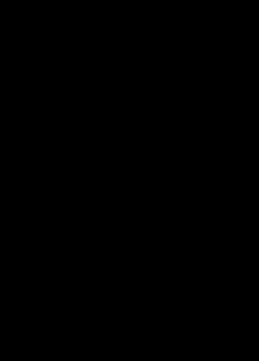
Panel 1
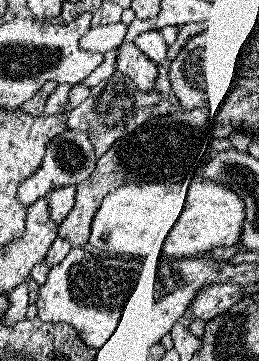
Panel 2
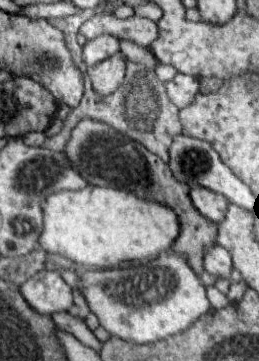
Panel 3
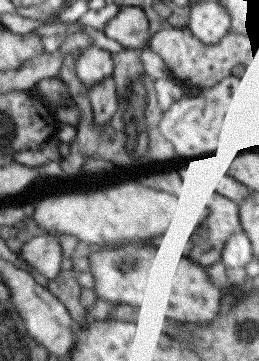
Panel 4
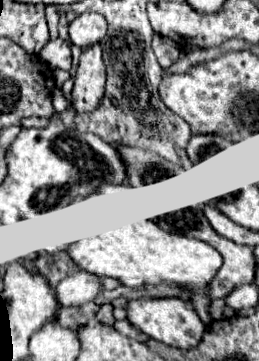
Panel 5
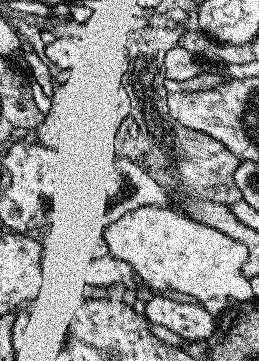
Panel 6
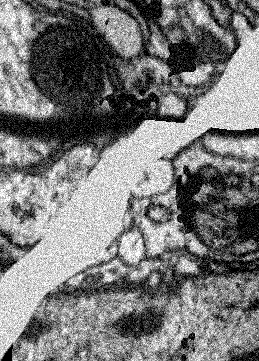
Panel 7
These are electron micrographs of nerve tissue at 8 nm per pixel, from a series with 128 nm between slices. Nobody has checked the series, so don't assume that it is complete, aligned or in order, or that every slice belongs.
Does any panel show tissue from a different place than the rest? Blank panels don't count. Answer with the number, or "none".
7

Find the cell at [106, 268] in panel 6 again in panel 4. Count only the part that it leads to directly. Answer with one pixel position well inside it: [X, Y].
[45, 253]

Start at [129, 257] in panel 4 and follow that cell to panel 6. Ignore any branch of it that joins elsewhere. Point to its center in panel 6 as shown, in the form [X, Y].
[192, 322]

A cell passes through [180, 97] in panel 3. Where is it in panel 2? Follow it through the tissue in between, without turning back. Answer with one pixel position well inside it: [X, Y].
[57, 102]

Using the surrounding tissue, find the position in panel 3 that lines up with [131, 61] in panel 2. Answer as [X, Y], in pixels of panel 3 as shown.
[121, 59]

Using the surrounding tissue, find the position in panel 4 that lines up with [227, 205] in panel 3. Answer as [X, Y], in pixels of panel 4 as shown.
[239, 185]

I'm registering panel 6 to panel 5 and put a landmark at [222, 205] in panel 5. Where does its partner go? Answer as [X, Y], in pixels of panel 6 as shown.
[247, 192]

